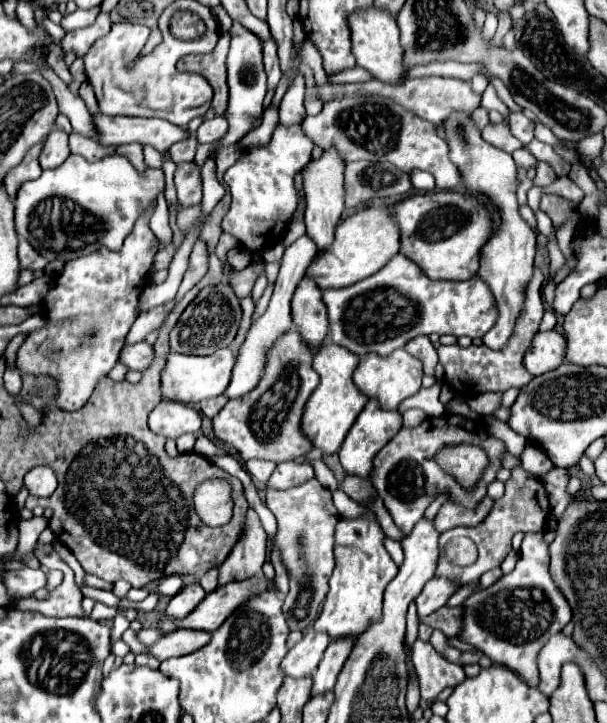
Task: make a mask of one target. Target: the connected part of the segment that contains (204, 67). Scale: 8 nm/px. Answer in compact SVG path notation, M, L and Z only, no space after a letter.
M224 32L220 36L214 52L202 54L202 56L184 56L178 62L178 70L196 72L210 82L210 86L214 88L212 108L216 110L216 114L224 114L224 110L228 106L228 86L226 86L228 48L230 48L230 32Z

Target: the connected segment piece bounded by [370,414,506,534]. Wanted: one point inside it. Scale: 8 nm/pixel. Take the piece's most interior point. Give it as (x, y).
(405, 474)

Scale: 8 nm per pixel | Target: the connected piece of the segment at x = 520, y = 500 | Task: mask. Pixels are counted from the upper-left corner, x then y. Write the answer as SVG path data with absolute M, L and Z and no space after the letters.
M516 466L516 468L512 468L512 476L504 486L506 486L504 496L494 500L494 506L492 506L488 518L484 518L484 522L480 522L478 526L472 526L472 528L456 526L456 528L452 528L452 530L448 530L448 532L444 532L440 536L440 548L444 548L444 544L448 540L452 540L454 536L468 536L478 546L476 562L464 568L464 566L452 564L442 554L436 574L448 574L448 578L456 578L456 582L460 582L460 586L470 584L470 582L478 582L484 572L488 572L488 570L492 570L492 568L502 564L506 554L512 550L510 542L512 542L512 536L516 532L540 532L540 530L546 528L546 520L550 516L550 502L548 502L548 496L546 496L542 480L536 478L534 474L526 472L522 466Z

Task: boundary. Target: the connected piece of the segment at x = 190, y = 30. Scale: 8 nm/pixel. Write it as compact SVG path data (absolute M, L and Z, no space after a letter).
M180 12L172 22L172 32L178 38L198 38L204 32L204 22L200 22L194 14Z

